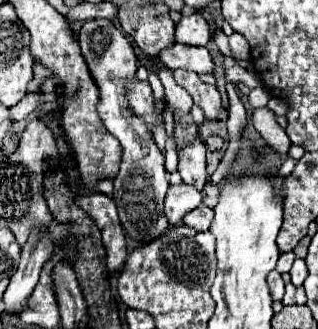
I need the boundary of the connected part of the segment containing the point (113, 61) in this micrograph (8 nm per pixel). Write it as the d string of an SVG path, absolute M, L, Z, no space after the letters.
M89 20L79 30L81 54L87 62L89 74L95 80L101 100L97 102L99 116L105 128L121 142L123 156L121 168L115 176L115 192L113 200L117 202L119 220L123 230L135 238L139 244L151 242L151 238L159 238L169 230L169 222L163 212L163 200L169 188L169 176L163 166L163 152L157 148L153 134L149 134L147 124L135 116L127 102L127 82L135 78L137 72L137 56L129 42L129 38L111 22L111 20Z

